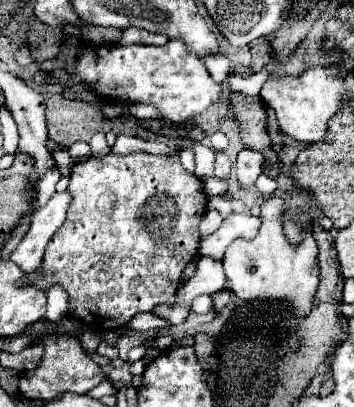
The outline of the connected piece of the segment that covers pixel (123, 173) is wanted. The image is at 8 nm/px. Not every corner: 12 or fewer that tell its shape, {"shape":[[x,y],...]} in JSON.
{"shape":[[180,153],[72,165],[42,269],[100,333],[170,303],[204,183]]}

